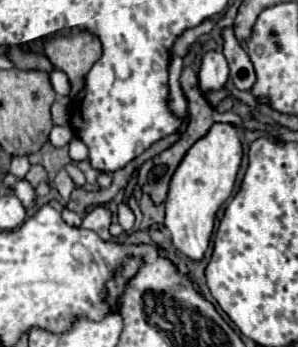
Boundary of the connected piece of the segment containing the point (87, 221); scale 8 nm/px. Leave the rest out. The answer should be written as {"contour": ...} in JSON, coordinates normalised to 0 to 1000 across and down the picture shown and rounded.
{"contour":[[[322,591],[282,631],[275,631],[275,654],[282,660],[309,660],[322,666],[349,695],[369,695],[369,671],[362,654],[376,643],[376,608],[356,591]]]}

